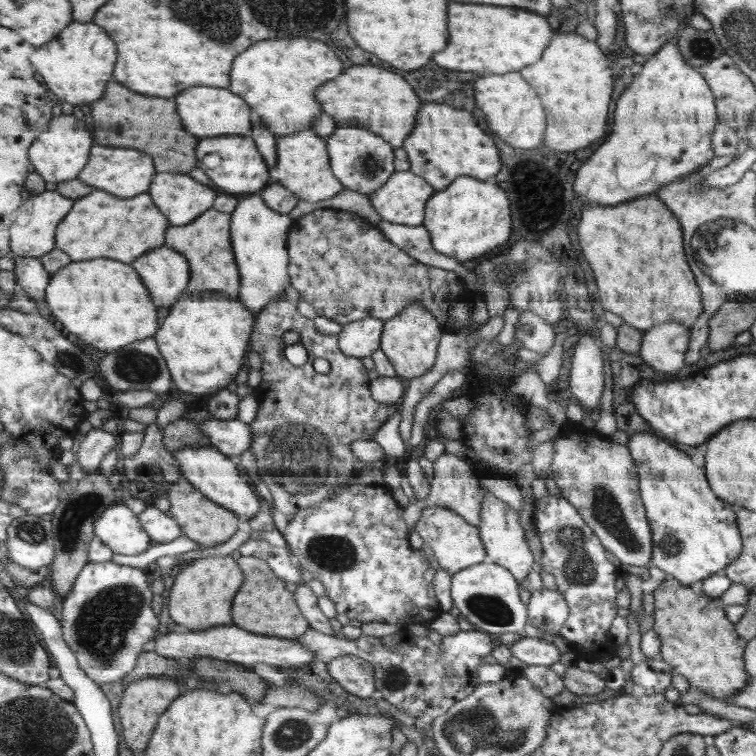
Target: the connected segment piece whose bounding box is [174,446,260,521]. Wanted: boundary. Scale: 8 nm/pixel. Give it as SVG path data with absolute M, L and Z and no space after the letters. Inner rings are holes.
M186 446L174 452L174 458L180 467L181 476L188 480L194 488L201 490L205 497L230 509L230 512L237 513L237 516L240 516L243 521L249 521L258 512L260 500L254 494L252 486L240 478L236 464L220 449L212 446Z

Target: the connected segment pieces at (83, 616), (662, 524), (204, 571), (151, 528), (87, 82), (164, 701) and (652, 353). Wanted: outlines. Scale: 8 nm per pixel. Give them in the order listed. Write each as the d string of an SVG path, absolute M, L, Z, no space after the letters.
M91 562L81 572L73 592L64 601L63 620L65 640L76 652L81 668L96 682L113 685L129 676L138 666L146 646L160 636L160 618L152 608L153 572L143 568L110 562Z
M637 432L629 437L629 452L638 460L637 473L642 476L642 500L646 500L645 512L652 525L653 558L650 565L664 570L682 585L698 587L700 582L717 572L724 571L744 550L737 513L733 505L722 500L709 484L704 467L694 465L692 459L666 438L653 432Z
M230 555L193 560L174 578L168 596L170 617L180 629L187 631L206 631L210 628L232 624L230 610L232 610L233 599L236 598L244 582L245 575L240 565Z
M149 503L147 509L140 513L142 524L146 532L150 533L157 543L166 543L176 540L183 534L181 525L174 520L174 517L166 515L154 503Z
M74 21L52 42L38 47L32 59L39 76L49 84L60 101L87 109L106 94L108 82L114 80L118 44L102 25Z
M151 677L138 680L127 688L121 704L120 717L123 734L134 753L147 753L154 733L161 722L162 715L165 714L166 709L183 691L185 689L182 688L182 684L179 684L176 678L170 677Z
M680 320L658 324L644 332L639 355L656 372L675 373L686 362L692 328Z

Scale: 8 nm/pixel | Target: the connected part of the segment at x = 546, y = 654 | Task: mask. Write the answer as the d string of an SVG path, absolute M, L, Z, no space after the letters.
M520 638L510 646L511 656L525 662L527 665L550 666L558 662L562 656L554 644L548 644L542 639Z

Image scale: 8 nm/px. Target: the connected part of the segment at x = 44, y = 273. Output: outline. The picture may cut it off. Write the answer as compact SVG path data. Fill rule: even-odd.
M14 255L17 265L14 273L17 276L19 288L37 302L47 300L47 288L54 274L50 273L41 258Z

